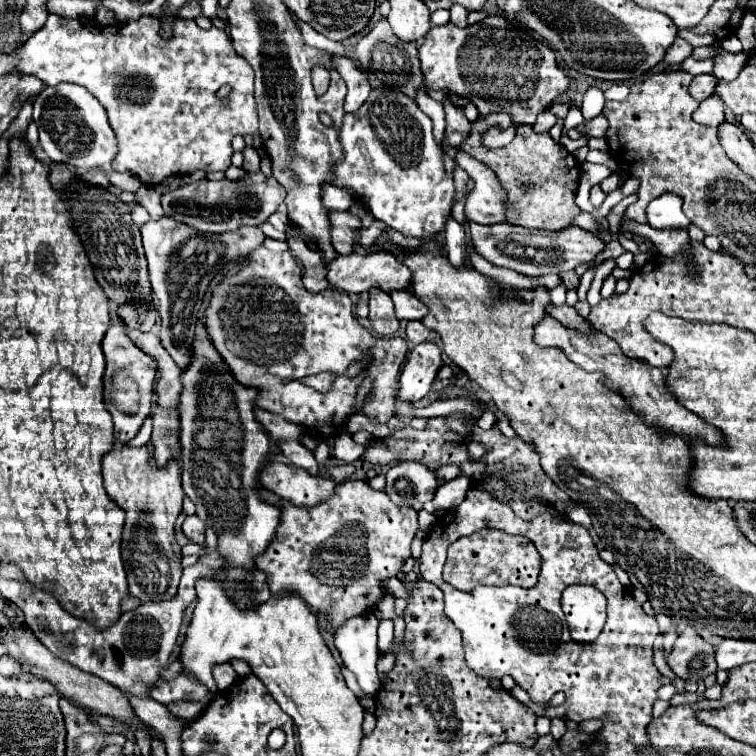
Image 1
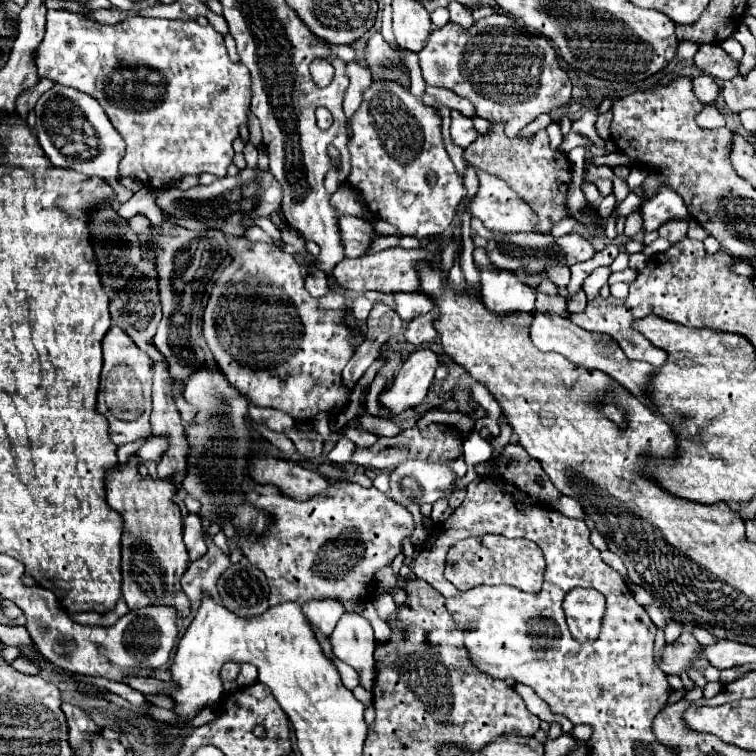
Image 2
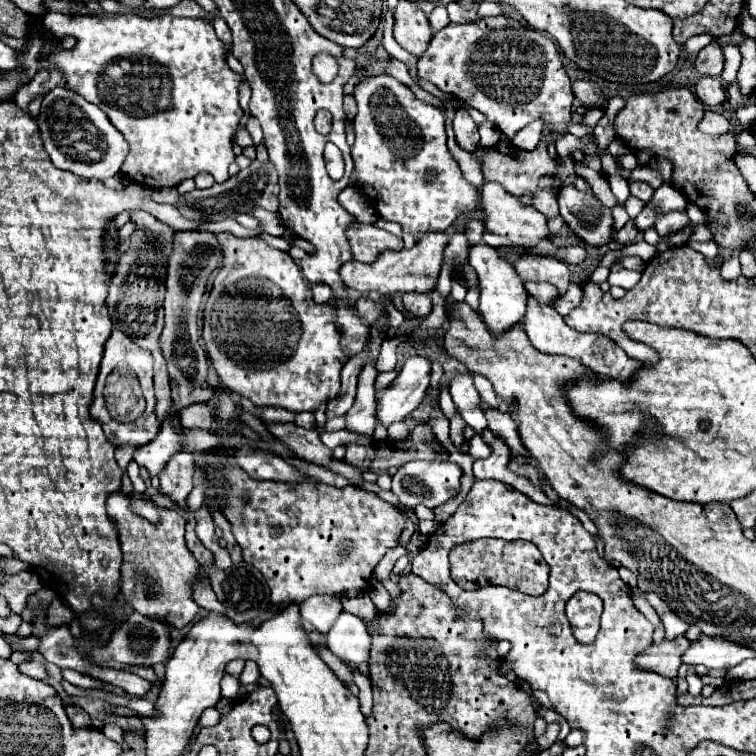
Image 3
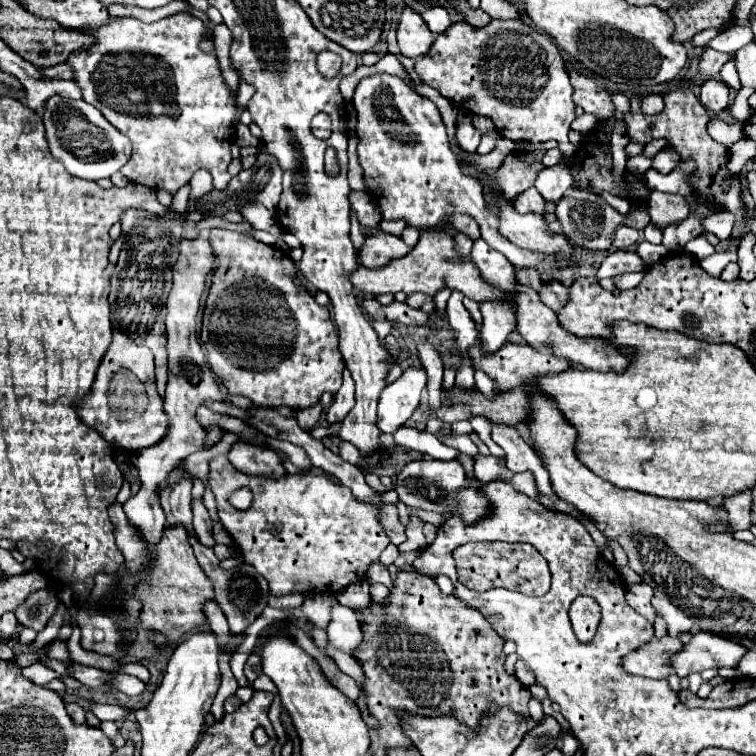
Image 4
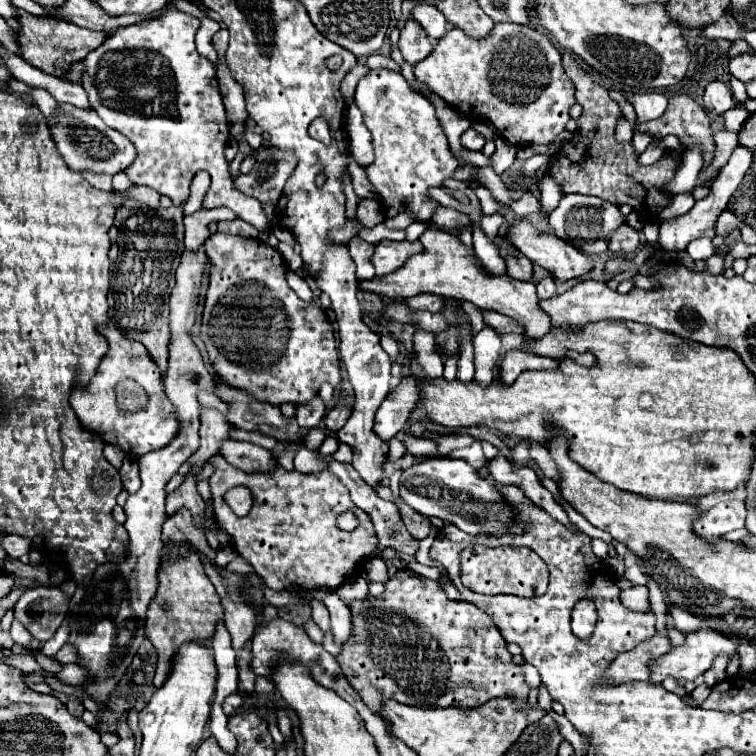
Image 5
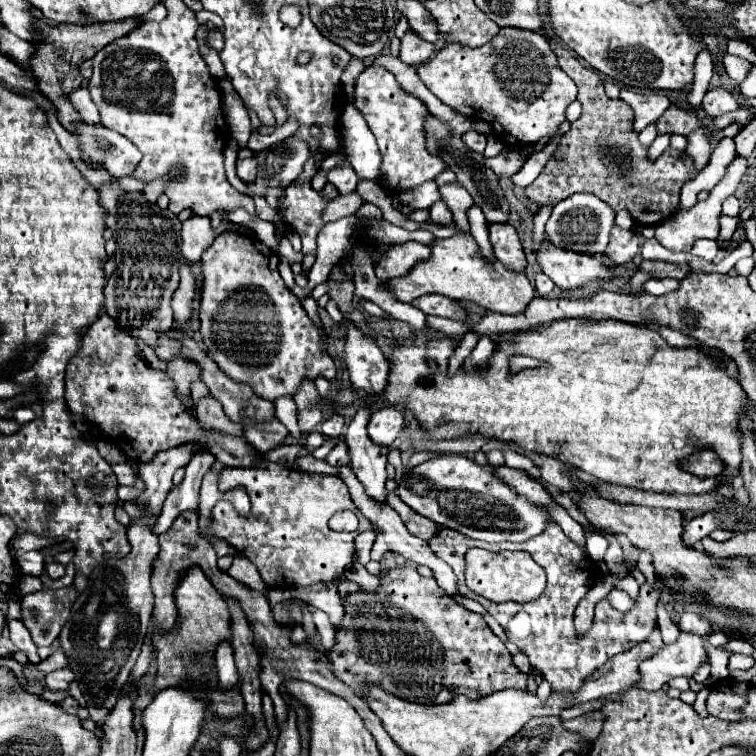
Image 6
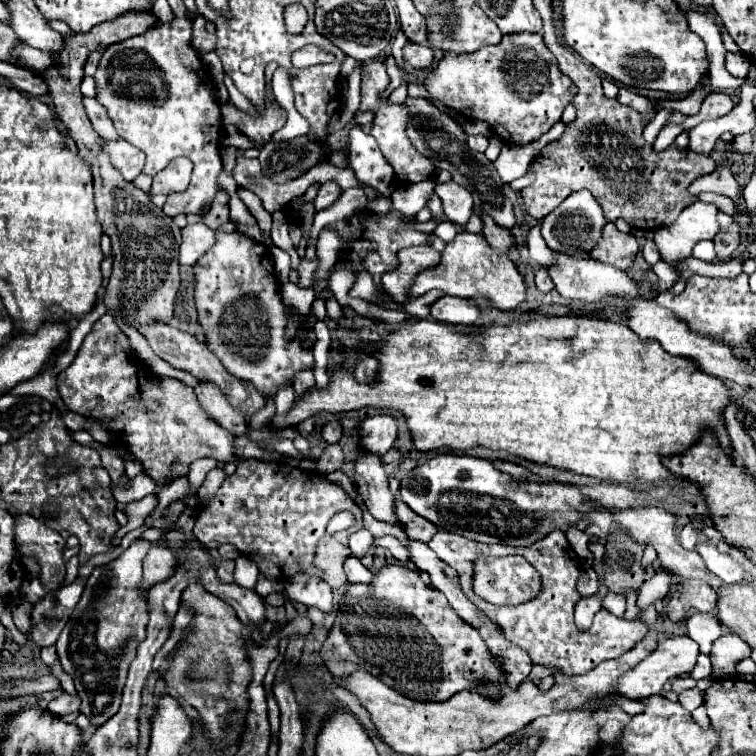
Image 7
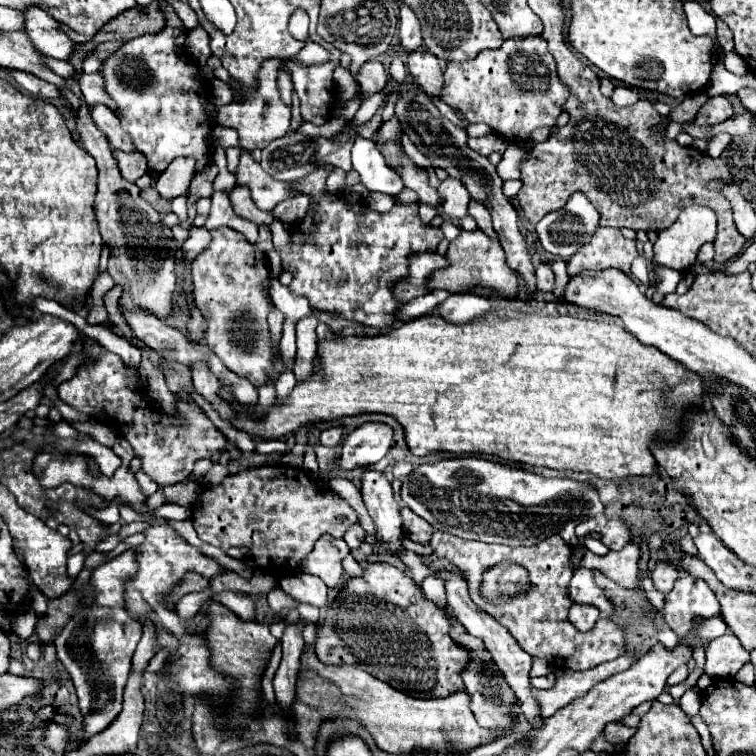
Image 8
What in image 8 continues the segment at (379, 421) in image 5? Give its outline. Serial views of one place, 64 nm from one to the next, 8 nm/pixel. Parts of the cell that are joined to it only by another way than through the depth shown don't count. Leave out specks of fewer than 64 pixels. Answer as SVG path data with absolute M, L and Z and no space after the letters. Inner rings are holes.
M366 422L358 426L346 440L340 452L338 466L352 470L356 466L372 466L382 460L392 446L394 430L384 422Z

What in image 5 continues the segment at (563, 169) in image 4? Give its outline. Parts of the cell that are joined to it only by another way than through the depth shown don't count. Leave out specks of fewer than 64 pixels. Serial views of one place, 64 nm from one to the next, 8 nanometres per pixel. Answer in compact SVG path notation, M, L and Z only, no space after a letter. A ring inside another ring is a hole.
M548 170L540 176L538 190L540 190L540 202L544 212L552 212L558 206L562 192L560 192L560 186L552 180L552 176L548 176Z

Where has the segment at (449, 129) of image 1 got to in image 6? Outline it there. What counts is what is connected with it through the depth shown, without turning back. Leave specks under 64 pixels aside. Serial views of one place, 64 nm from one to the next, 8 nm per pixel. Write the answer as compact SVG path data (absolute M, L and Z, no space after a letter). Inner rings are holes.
M468 130L466 134L462 134L462 140L464 140L464 144L468 146L468 148L472 148L474 152L484 152L484 148L486 148L486 136L484 134L480 134L480 132L476 132L476 130Z

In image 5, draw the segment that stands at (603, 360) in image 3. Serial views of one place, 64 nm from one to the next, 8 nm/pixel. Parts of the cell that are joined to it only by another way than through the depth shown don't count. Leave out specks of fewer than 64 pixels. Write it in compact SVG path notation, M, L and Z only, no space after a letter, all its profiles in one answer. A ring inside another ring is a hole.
M428 228L420 236L420 242L424 250L418 252L416 256L410 256L404 268L396 268L396 272L390 272L388 276L374 276L372 280L360 280L358 286L362 290L370 290L390 298L410 298L410 296L428 292L428 294L438 294L454 300L468 300L468 302L474 302L478 308L494 310L520 320L520 324L524 324L526 340L540 340L552 330L552 322L548 320L548 314L540 312L534 284L520 282L510 276L494 278L486 274L480 262L476 260L474 250L466 248L454 234L446 230ZM566 352L566 358L574 360L580 366L588 366L588 368L596 366L596 358L590 356L590 352Z

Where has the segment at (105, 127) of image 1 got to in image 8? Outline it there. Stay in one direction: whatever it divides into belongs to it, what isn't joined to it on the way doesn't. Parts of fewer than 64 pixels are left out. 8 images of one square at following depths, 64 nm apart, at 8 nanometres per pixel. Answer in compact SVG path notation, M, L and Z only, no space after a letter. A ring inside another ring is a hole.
M116 150L114 156L116 156L116 162L118 162L118 168L120 168L122 176L128 182L136 182L140 176L146 174L146 168L148 168L146 158L138 150L134 150L134 152L120 152L120 150Z

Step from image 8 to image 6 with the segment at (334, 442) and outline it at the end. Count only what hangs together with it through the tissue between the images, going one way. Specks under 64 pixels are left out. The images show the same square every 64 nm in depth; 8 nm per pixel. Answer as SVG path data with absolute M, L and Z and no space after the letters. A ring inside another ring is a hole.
M332 414L328 420L322 422L320 432L322 432L324 436L338 438L338 436L342 434L342 428L344 428L344 416L340 416L340 414Z

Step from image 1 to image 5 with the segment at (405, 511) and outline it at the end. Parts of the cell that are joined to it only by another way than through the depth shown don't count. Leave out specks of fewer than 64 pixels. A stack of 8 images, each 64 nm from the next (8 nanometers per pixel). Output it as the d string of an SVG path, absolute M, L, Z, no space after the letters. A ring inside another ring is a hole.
M220 454L212 456L210 464L214 466L210 490L216 522L232 536L238 554L252 564L268 588L276 592L336 590L346 582L346 578L360 574L364 558L378 554L378 536L372 520L364 516L364 510L350 502L346 486L332 472L322 470L316 474L302 474L296 470L288 472L278 466L272 472L248 474L230 466ZM236 486L252 490L254 506L244 518L236 516L224 502L224 494ZM344 512L352 512L356 516L356 530L346 532L338 528L338 516Z

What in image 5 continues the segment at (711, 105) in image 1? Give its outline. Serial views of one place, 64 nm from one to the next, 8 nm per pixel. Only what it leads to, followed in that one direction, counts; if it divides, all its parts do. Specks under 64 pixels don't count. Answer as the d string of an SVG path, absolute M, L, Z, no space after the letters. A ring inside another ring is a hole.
M718 130L714 132L714 140L716 140L716 154L714 154L714 160L712 160L712 166L704 172L700 172L700 178L698 178L698 184L706 184L708 180L714 180L720 172L720 168L728 162L732 150L736 148L738 144L738 134L736 132L730 132L730 130Z

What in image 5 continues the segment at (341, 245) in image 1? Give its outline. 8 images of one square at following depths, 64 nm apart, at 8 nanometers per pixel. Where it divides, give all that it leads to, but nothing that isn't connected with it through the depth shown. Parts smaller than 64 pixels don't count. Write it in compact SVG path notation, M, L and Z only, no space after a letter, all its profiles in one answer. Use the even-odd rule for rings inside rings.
M382 240L378 244L374 244L374 254L370 258L370 262L376 268L378 276L384 276L396 268L400 268L408 256L420 252L422 244L416 242L394 242L394 240Z

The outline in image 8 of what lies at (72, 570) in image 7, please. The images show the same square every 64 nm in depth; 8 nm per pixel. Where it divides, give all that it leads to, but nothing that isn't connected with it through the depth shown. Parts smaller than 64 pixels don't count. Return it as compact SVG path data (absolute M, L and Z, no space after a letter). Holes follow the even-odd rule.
M83 552L71 555L67 559L67 572L71 578L77 577L84 567L86 556Z

